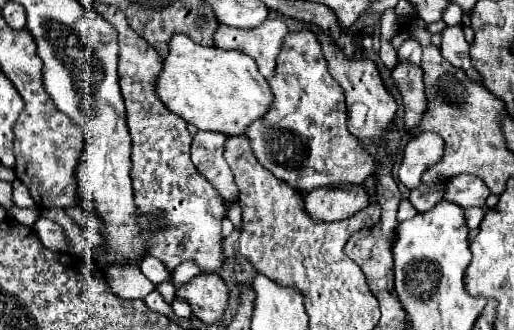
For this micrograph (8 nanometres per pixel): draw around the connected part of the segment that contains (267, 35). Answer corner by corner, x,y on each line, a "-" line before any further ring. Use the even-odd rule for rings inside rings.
267,18
255,30
239,30
233,26
221,26
215,32
215,46
223,50
239,50
255,58
259,72
271,80
275,78
277,56
283,46
283,38
289,34
289,28
283,20

